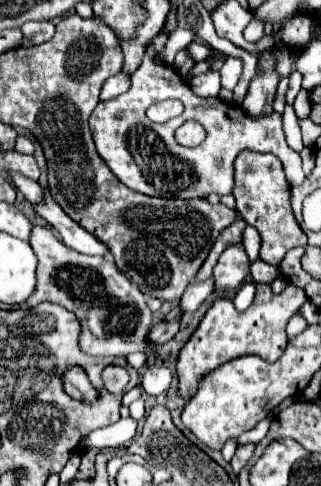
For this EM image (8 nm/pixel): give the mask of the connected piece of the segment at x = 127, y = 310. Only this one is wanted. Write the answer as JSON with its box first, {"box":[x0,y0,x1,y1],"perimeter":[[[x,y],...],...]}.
{"box":[21,226,151,358],"perimeter":[[[33,226],[29,244],[37,256],[37,288],[31,294],[29,300],[21,304],[21,308],[33,308],[41,302],[53,302],[69,312],[73,312],[83,328],[81,334],[81,350],[91,356],[103,356],[103,358],[117,358],[117,356],[127,356],[131,352],[147,352],[149,342],[147,342],[147,330],[151,324],[151,312],[145,304],[145,296],[139,292],[135,284],[129,282],[127,276],[123,276],[117,268],[115,262],[105,258],[105,256],[85,256],[79,254],[71,248],[67,248],[61,240],[47,227]]]}

